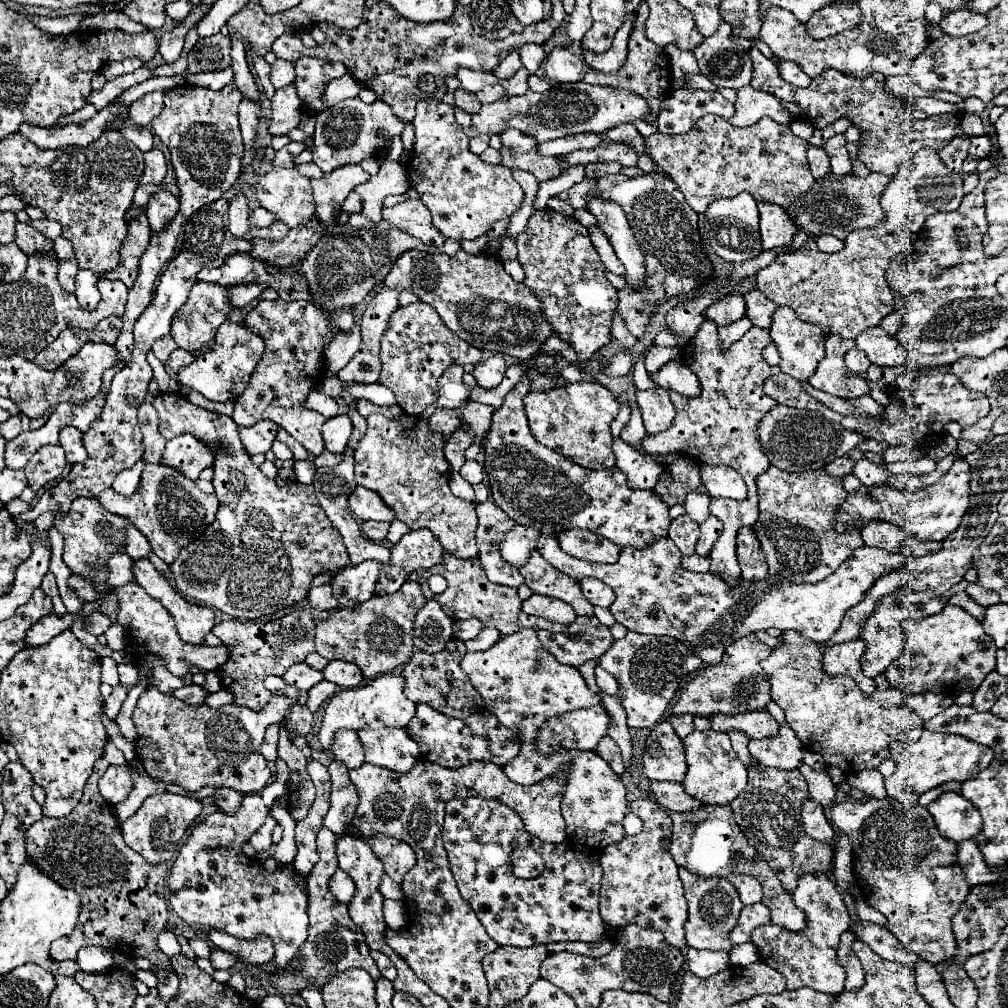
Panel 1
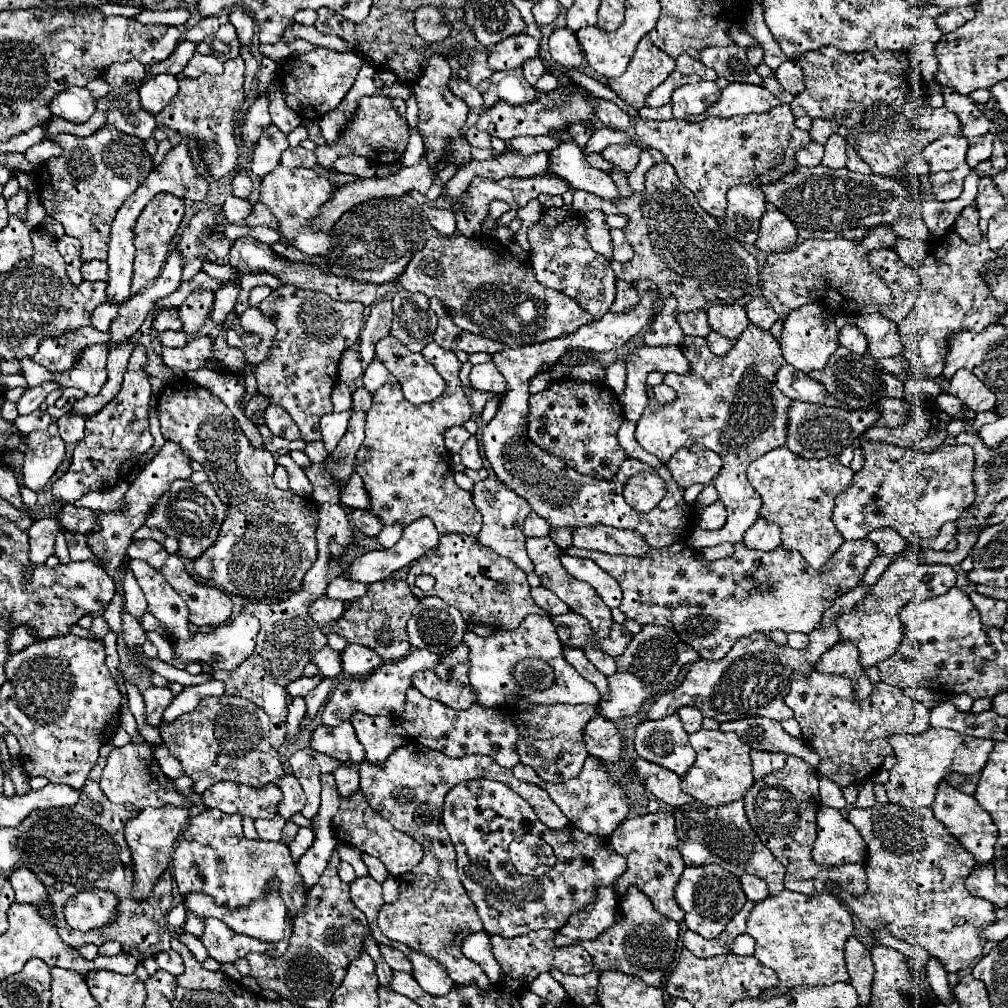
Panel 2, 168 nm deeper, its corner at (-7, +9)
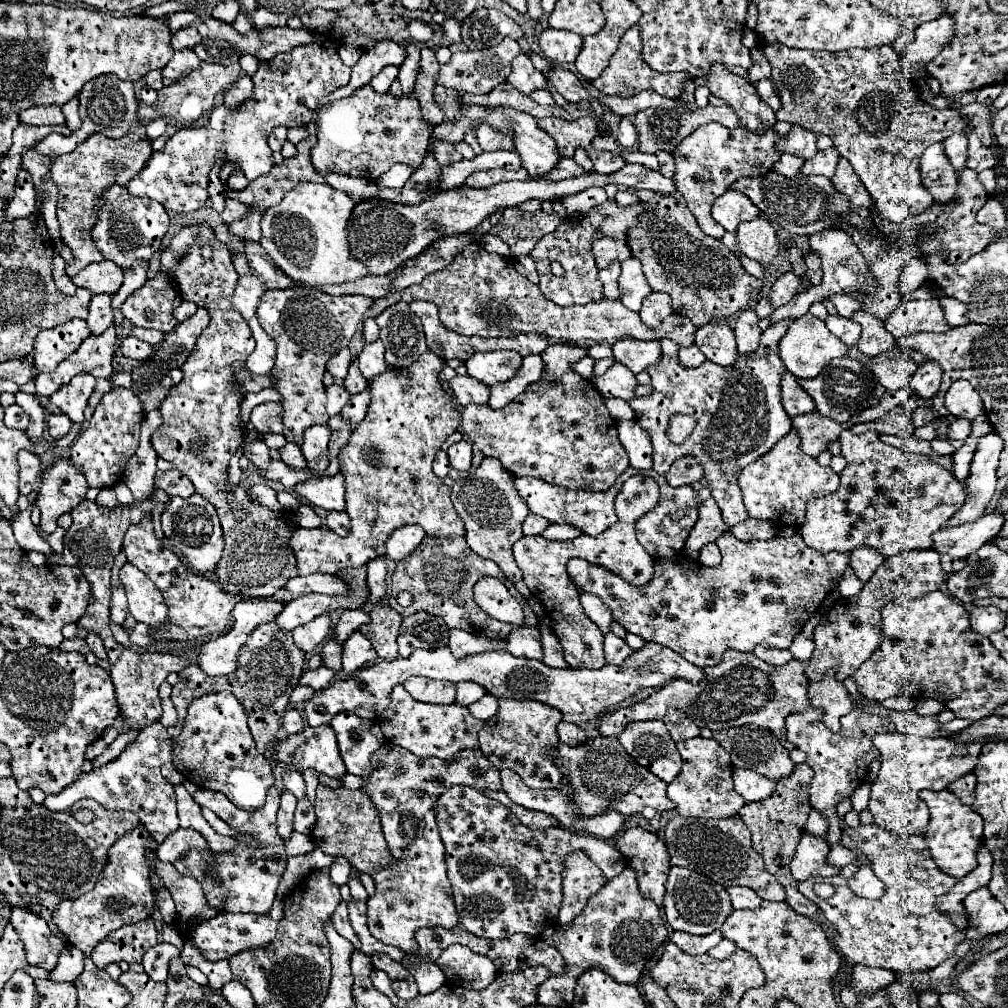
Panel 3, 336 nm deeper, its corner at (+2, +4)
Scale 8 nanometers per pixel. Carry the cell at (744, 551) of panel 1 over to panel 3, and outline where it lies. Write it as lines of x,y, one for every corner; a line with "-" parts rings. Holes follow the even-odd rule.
748,517
746,521
734,525
734,529
730,529
730,533
734,533
742,541
772,539
776,535
776,525
770,525
770,521
758,521
758,519

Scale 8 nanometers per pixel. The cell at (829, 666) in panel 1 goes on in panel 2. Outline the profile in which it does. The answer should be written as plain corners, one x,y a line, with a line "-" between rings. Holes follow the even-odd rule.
847,640
835,644
831,650
827,650
821,658
819,664
815,666
819,672
825,674
841,674
847,676
855,682
857,686
857,698
867,698
873,690
871,680
867,678
863,666
859,664
859,650
855,644
849,644

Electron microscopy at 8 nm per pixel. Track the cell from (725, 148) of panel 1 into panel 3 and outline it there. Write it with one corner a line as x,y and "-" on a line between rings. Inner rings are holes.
710,123
698,127
690,137
682,141
682,145
674,151
676,159
676,175
674,183
678,191
684,195
688,209
696,217
700,229
716,239
722,239
726,233
720,223
716,223
710,215
710,207
716,197
720,197
730,185
742,177
758,177
764,175
772,169
772,165
780,159
780,151
776,149
778,135
768,129
764,135
750,133
748,129
736,127
736,129
726,129
722,125

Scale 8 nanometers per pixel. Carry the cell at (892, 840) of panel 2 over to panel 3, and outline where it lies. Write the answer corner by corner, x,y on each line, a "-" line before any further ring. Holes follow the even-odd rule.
860,825
854,829
844,827
840,841
846,849
858,855
860,863
868,863
874,875
886,885
886,893
876,901
856,897
846,881
856,873
858,865
842,867
836,877
814,877
800,883
802,895
816,903
824,917
836,927
832,945
842,955
842,971
850,973
856,963
862,963
870,967
886,967
896,973
908,973
928,971
946,961
966,939
966,931
958,931
952,921
936,909
936,899
954,887
956,881
934,865
926,839
920,835
896,837
878,825
-
818,883
830,883
834,895
826,899
818,897
814,893

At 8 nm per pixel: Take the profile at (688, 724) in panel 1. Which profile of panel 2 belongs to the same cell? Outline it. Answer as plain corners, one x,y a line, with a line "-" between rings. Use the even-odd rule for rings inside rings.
683,706
677,710
681,722
683,722
683,728
687,730
687,734
693,734
697,730
701,730
701,722
703,722
703,716
701,712
695,708
695,706

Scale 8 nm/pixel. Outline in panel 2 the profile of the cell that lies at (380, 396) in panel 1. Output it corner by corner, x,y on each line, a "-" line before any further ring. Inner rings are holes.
353,350
343,352
341,362
339,362
339,380
341,382
353,382
362,375
363,368
357,352
353,352

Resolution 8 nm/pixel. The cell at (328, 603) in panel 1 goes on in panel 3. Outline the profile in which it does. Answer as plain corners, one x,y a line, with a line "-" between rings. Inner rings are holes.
320,615
314,621
298,627
292,631
294,643
298,645
298,649
302,649
306,655
314,653
314,649
318,649
324,639
330,635
330,617
328,615

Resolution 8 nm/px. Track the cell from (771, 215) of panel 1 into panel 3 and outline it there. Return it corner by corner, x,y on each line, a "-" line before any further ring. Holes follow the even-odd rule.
760,217
738,225
736,245
738,245
736,255
744,255
758,263
770,263
778,255
776,231
770,223
766,223

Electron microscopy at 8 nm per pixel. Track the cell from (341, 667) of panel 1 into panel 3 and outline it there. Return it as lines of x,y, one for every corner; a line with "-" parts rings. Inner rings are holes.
354,631
348,641
344,643
344,653
342,653
342,667
348,675
356,673
362,665
368,665
372,661
376,661
378,655
372,647
372,643
360,633
360,631

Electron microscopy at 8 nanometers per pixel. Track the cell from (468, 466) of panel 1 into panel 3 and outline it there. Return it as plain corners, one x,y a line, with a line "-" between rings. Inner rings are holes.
460,441
456,445
452,445
448,449
448,457
450,457
450,465
458,471
468,471
470,463
472,463
472,447
468,441

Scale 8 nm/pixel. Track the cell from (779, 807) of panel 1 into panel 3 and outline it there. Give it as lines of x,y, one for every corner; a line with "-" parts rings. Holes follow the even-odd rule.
802,763
796,765
794,773
790,777
784,777
778,781
778,789
772,793
772,797
764,799
764,801
756,801
750,805
744,805
740,809
740,819
746,823
746,827
752,833
752,845
754,849
764,857
766,869
778,879
778,883
786,889
786,901
788,905
806,917
814,917
816,915
816,905
812,901
808,901
800,891
798,891
798,881
792,877
790,873
790,861
794,857
794,849
802,837
802,829
804,823
808,819
808,813
812,811
810,803
808,803
808,789
810,789
810,781
812,781
812,769

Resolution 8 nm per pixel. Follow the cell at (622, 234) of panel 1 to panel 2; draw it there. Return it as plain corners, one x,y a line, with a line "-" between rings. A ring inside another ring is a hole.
553,132
551,136
563,138
563,142
549,154
549,168
553,170
555,176
567,180
573,188
591,192
603,200
609,200
609,202
621,200
619,188
611,178
611,174
591,168
585,156
581,154
581,148
567,132

